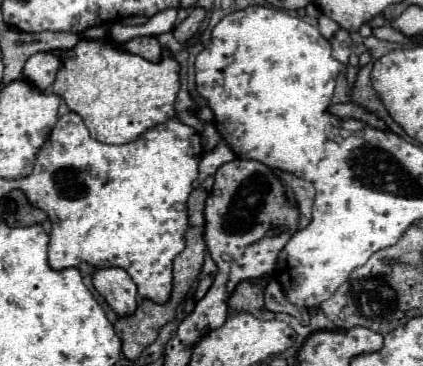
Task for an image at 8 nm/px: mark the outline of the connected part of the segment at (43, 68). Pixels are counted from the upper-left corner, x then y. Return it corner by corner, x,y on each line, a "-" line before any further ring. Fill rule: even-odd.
40,51
34,53
24,65
24,77
38,89
46,91
52,87
56,71
62,65
62,51

